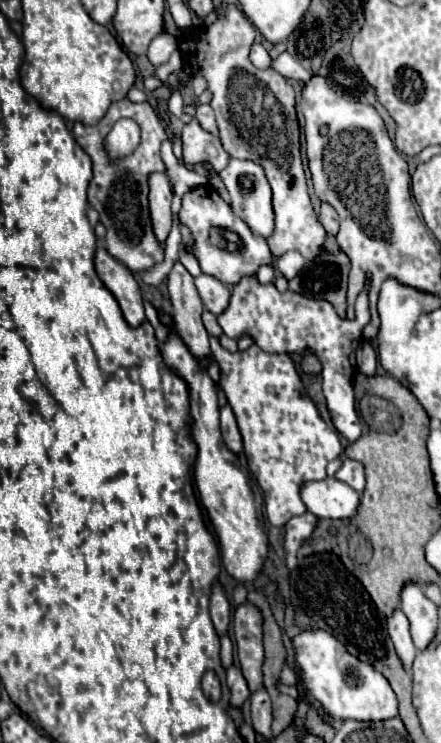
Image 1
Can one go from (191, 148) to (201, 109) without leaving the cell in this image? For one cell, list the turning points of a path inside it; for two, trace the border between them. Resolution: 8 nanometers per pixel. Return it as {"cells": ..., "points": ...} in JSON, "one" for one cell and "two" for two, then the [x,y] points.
{"cells":"two","points":[[195,119],[197,120],[197,123],[200,123],[200,126],[204,130],[210,132],[210,134],[218,134]]}

